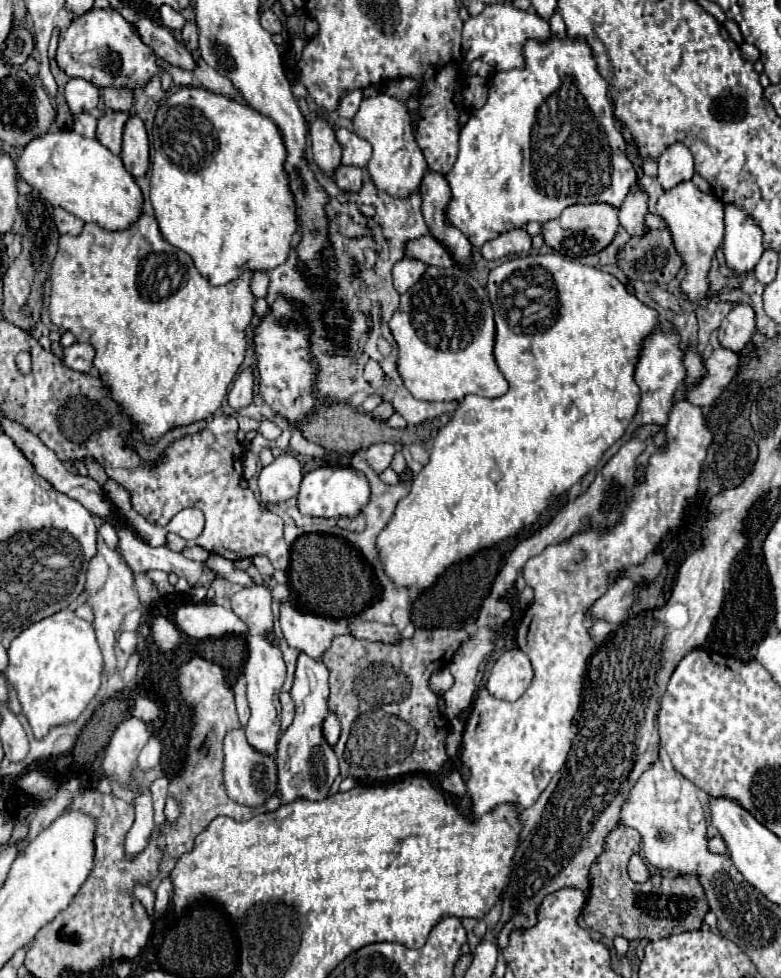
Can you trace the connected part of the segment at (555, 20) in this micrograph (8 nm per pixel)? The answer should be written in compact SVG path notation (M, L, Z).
M555 11L555 15L549 19L549 25L551 25L551 33L555 35L555 37L565 37L567 35L567 31L565 31L565 23L563 23L563 19L561 19L561 15Z

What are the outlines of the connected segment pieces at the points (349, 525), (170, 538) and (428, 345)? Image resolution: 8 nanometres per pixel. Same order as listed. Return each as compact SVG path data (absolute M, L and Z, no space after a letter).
M357 515L353 519L339 519L337 525L341 529L347 529L347 531L363 531L365 529L365 517L363 515Z
M167 533L167 543L165 543L167 549L171 549L171 551L183 551L187 545L189 545L189 541L185 541L183 537Z
M429 267L427 273L423 275L423 279L411 287L405 295L401 295L401 305L399 309L395 311L393 319L389 321L389 327L391 327L391 333L399 345L399 363L397 363L397 371L399 375L403 377L403 383L405 387L411 391L411 395L415 399L423 399L423 401L461 401L465 395L469 393L475 393L475 395L481 395L481 397L501 397L503 393L507 393L507 381L503 377L503 373L499 371L497 367L497 361L495 361L495 355L493 355L493 347L495 347L495 321L493 321L493 309L491 309L491 303L489 303L489 297L487 297L487 291L463 269L459 267L449 267L449 269L441 269L441 267Z

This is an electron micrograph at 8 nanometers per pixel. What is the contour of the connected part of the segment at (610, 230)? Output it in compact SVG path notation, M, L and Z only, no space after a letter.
M595 203L595 205L567 207L557 219L545 221L541 225L541 233L543 233L543 239L549 247L553 247L555 251L559 251L565 257L579 259L583 255L593 255L593 253L601 251L603 247L607 247L611 243L611 239L615 237L617 227L619 227L617 209L613 209L607 203Z

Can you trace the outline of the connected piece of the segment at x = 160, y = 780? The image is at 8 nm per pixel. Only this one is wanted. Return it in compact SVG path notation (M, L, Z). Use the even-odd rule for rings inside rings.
M165 775L157 777L151 783L151 793L153 793L153 803L155 803L155 829L163 829L165 825L165 815L163 815L163 807L165 807L165 799L167 799L167 785L169 779Z

